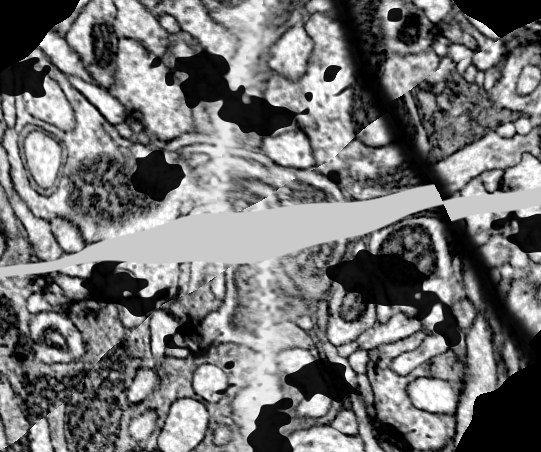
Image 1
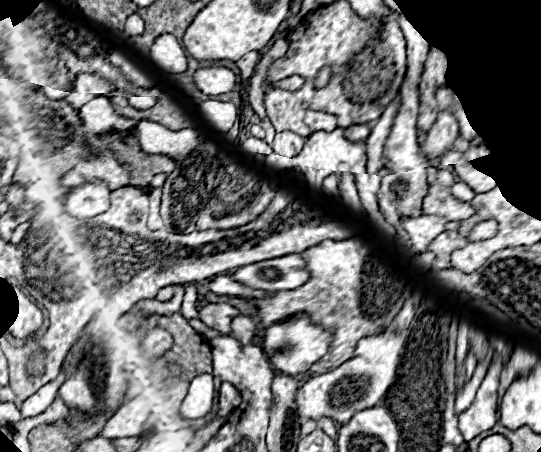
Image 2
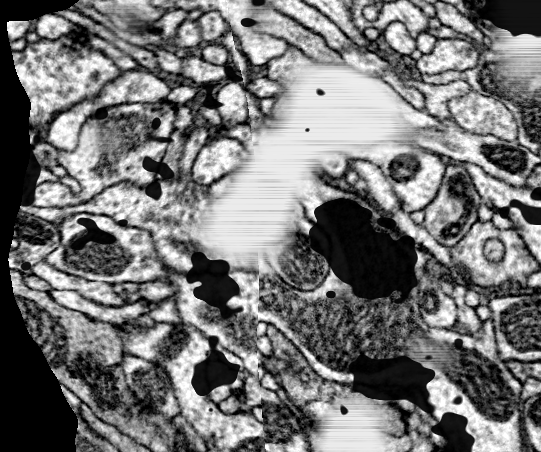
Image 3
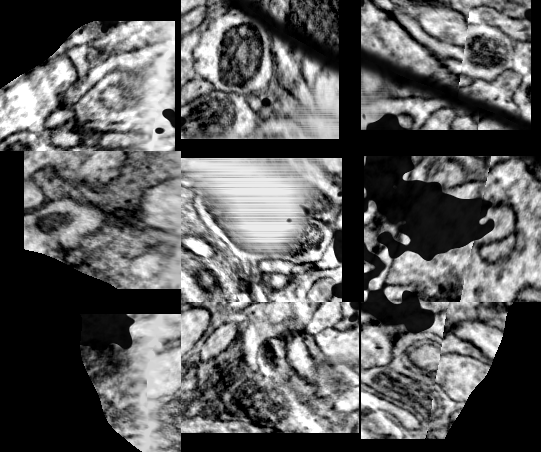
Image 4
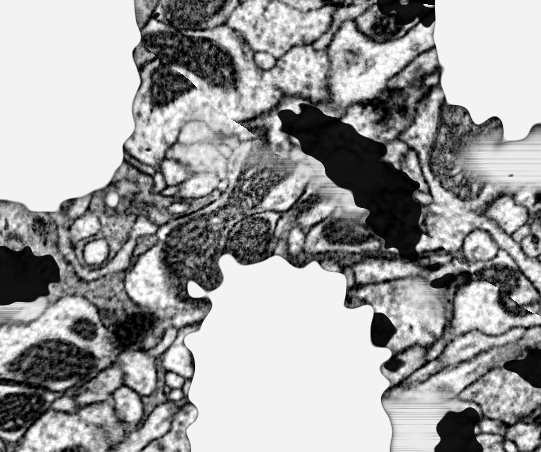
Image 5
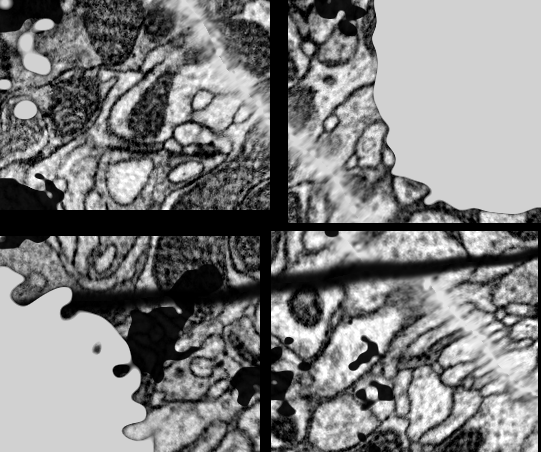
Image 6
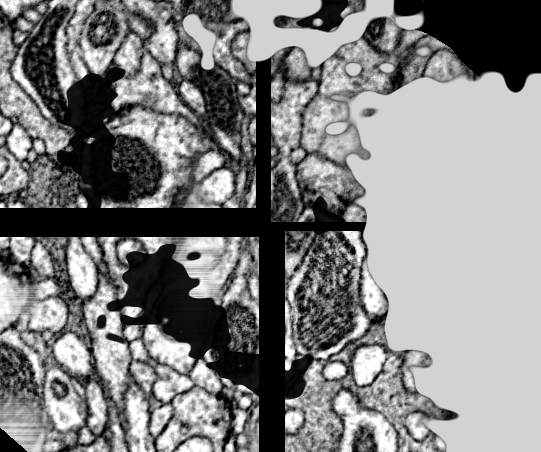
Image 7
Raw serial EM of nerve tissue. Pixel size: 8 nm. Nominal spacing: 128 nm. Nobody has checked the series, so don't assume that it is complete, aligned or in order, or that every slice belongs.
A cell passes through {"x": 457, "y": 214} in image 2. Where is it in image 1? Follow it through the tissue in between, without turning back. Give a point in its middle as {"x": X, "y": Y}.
{"x": 494, "y": 253}

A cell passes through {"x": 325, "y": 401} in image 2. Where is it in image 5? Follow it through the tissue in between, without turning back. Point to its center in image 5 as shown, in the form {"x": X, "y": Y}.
{"x": 479, "y": 247}

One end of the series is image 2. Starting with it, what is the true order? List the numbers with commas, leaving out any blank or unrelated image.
2, 1, 4, 7, 5, 6, 3

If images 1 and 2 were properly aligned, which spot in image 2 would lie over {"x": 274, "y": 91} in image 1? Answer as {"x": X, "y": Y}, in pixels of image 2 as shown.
{"x": 273, "y": 320}

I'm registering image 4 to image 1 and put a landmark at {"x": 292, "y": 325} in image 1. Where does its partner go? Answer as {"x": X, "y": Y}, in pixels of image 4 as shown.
{"x": 199, "y": 197}

